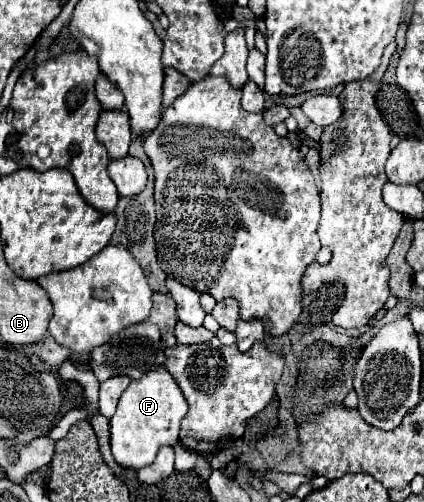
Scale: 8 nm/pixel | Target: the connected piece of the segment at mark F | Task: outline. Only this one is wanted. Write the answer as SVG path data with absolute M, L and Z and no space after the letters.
M157 368L155 372L149 372L147 376L133 380L133 384L123 392L119 398L119 406L115 416L111 418L111 452L119 466L123 468L145 468L149 466L157 450L161 446L173 446L177 444L179 436L179 424L187 414L187 402L183 398L183 392L175 384L173 376L167 372L167 368Z

